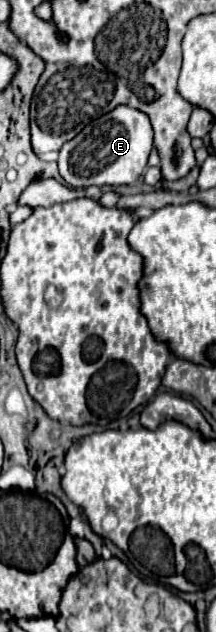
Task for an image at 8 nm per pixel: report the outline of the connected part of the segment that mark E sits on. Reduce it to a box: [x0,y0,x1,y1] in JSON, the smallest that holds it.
[58,106,152,188]

